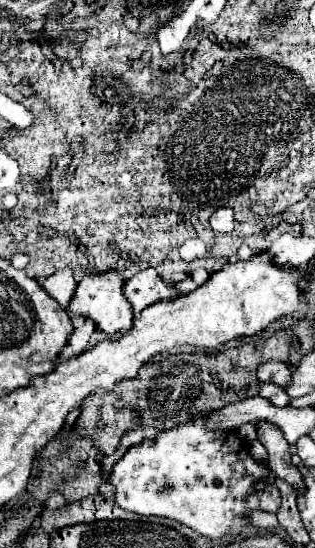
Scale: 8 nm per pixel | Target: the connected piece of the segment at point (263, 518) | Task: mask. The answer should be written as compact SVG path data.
M255 511L251 515L251 523L259 529L275 529L279 523L277 523L277 517L271 515L271 513L263 513L263 511Z

